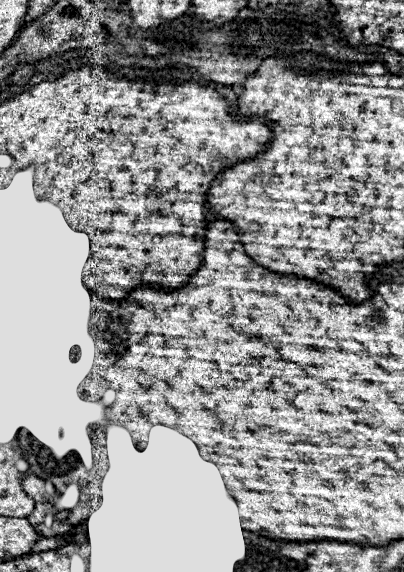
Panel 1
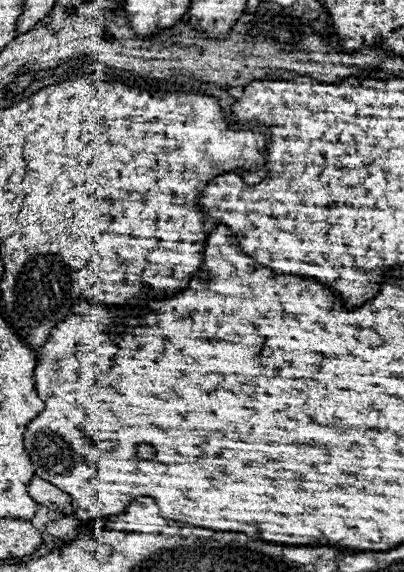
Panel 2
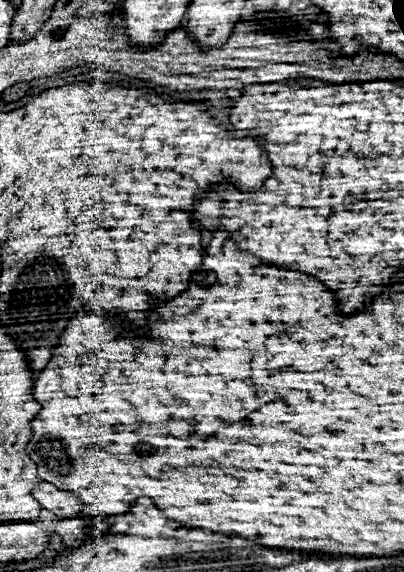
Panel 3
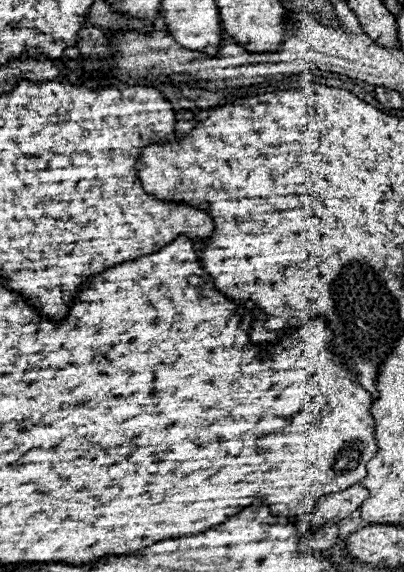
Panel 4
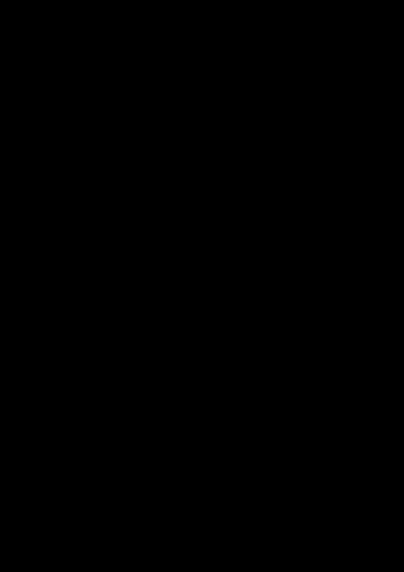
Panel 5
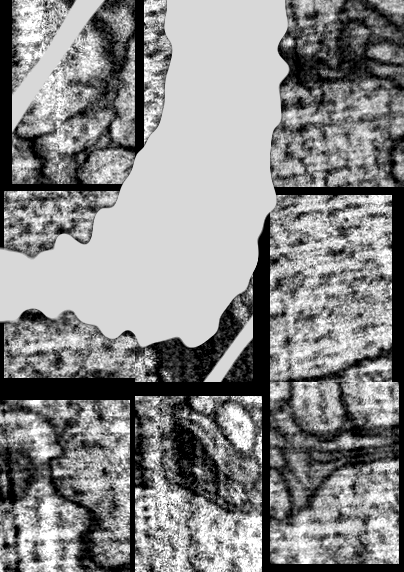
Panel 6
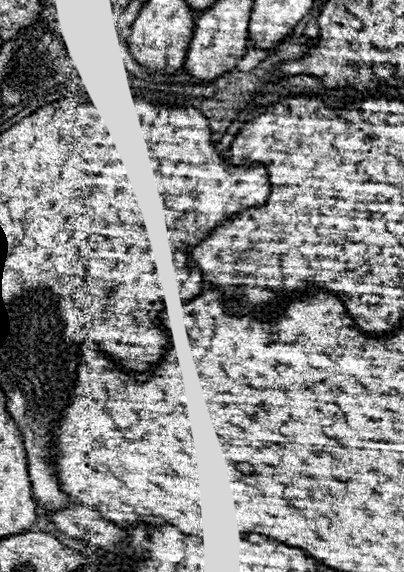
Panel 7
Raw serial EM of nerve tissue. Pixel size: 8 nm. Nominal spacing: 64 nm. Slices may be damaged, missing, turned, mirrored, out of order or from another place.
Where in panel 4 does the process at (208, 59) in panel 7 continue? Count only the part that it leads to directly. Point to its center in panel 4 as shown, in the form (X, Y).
(191, 16)

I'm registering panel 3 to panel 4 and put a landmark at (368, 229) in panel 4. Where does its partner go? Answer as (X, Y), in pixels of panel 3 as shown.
(35, 229)

